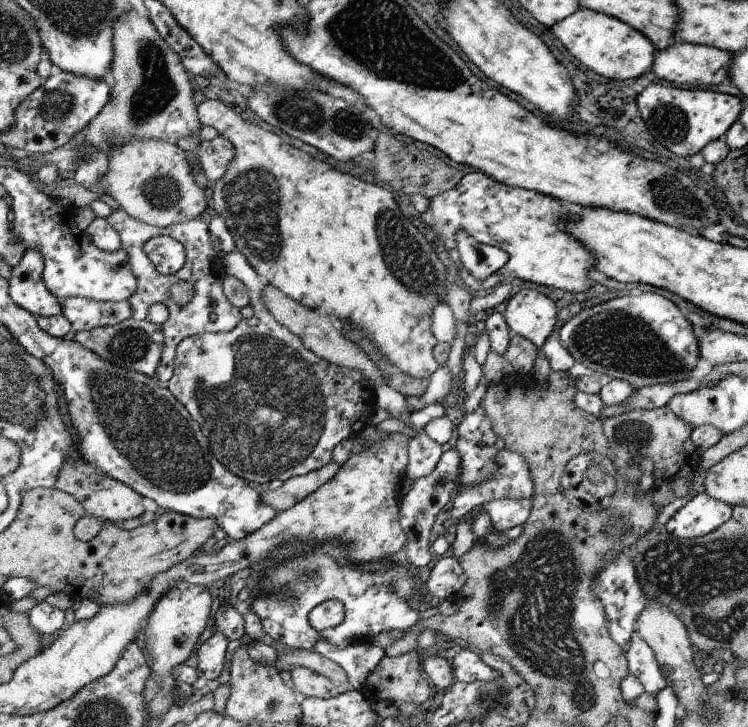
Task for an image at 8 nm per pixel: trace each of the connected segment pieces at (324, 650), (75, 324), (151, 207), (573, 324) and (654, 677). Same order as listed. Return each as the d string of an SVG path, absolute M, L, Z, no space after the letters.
M318 640L315 644L317 652L326 658L336 661L346 671L348 687L353 690L363 690L364 683L382 658L385 657L383 648L373 644L353 644L339 650L325 640Z
M84 297L62 299L62 314L72 325L72 334L89 331L98 327L109 327L122 323L133 316L128 300L104 302Z
M134 138L105 153L108 172L100 178L98 186L102 186L131 217L155 227L169 227L196 220L204 214L208 194L198 186L196 174L190 170L189 160L186 160L186 152L175 142Z
M644 292L637 296L622 296L603 304L581 310L570 318L557 335L576 362L582 362L603 379L620 379L632 384L637 390L643 386L670 384L692 378L690 373L700 359L700 342L695 327L682 315L669 299L656 292Z
M637 634L632 636L627 646L625 658L629 674L637 678L638 684L644 686L646 692L656 696L668 686L667 678L658 669L659 664L654 652Z

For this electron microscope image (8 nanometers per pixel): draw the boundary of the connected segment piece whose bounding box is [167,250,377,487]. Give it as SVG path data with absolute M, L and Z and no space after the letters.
M237 250L223 257L225 269L229 274L241 280L249 294L248 305L253 309L251 318L242 318L237 327L230 332L202 333L198 336L189 336L181 340L177 347L176 370L173 371L173 378L169 380L168 389L175 397L188 409L190 416L201 425L203 435L208 440L208 446L212 454L235 475L243 476L243 479L256 487L262 487L272 480L288 480L296 475L305 475L308 472L324 467L333 460L333 450L337 444L343 440L356 438L370 424L373 412L376 412L376 386L360 371L338 367L330 364L329 361L322 360L316 353L305 347L301 337L290 332L289 328L281 325L275 316L270 314L270 309L266 308L265 301L262 300L262 292L269 284L266 276L260 276L253 266Z

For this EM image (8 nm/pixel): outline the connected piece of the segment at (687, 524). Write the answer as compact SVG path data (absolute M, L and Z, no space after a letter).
M705 491L678 509L665 524L665 529L678 539L696 539L730 520L732 509L732 505Z

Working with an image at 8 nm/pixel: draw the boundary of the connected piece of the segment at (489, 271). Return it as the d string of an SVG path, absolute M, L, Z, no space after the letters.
M456 230L454 238L456 238L456 246L464 268L479 282L496 274L508 262L507 252L497 246L476 240L464 230L460 232Z

